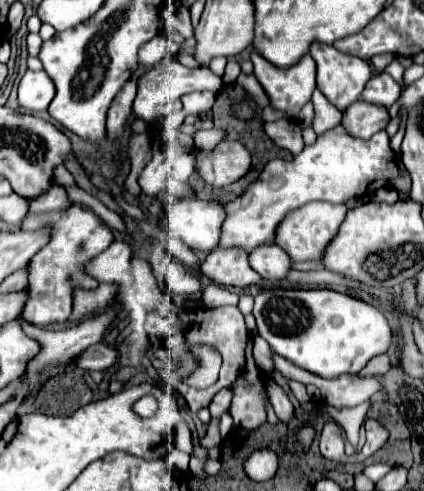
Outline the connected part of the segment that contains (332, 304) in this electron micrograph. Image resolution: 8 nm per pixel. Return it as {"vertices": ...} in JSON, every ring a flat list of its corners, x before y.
{"vertices":[[267,289,255,297,253,315,259,335,277,355,325,379,359,373,393,343,389,321,377,307,331,289]]}

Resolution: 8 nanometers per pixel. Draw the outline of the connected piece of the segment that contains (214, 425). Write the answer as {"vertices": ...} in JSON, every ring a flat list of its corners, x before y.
{"vertices":[[220,418,212,419,208,425,206,435,200,440,200,446,206,450,221,443,221,436,219,433]]}

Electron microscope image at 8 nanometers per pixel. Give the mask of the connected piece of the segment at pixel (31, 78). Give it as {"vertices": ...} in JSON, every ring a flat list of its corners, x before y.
{"vertices":[[27,69,19,81,19,105,29,111,45,111,55,95,53,81,45,71]]}

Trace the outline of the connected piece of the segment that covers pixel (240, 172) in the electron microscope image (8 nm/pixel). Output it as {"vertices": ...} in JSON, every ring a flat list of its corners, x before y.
{"vertices":[[221,141,213,151,201,151,197,173,213,187,225,187,239,181,251,167,251,153,239,141]]}

